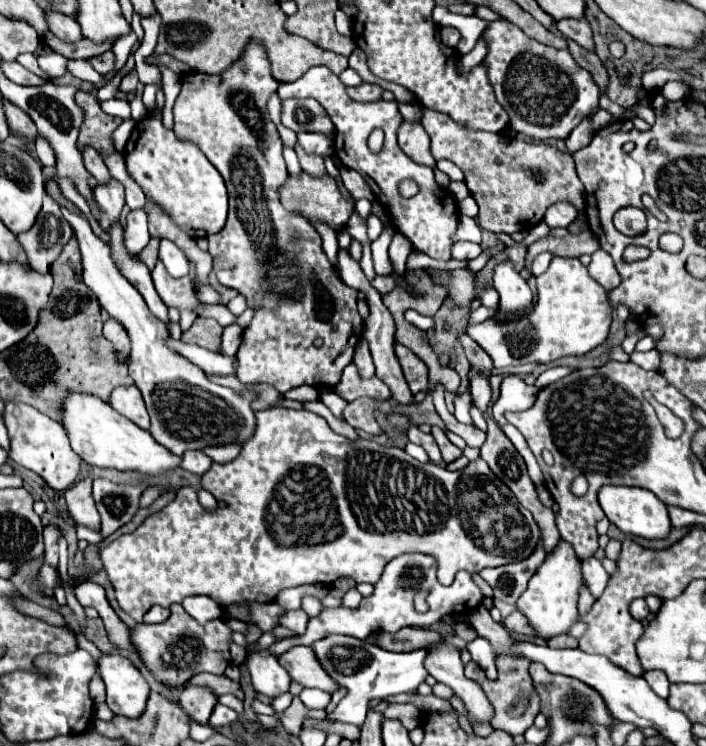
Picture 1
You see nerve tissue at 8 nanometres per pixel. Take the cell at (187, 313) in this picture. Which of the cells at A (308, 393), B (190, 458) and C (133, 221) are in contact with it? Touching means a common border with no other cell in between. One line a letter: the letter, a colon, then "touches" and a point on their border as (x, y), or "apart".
A: apart
B: apart
C: apart

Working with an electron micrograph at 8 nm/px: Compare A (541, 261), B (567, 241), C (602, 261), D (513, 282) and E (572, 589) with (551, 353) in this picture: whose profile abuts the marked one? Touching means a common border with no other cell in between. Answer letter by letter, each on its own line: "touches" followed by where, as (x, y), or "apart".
A: touches (546, 269)
B: touches (566, 256)
C: touches (595, 280)
D: touches (525, 312)
E: apart

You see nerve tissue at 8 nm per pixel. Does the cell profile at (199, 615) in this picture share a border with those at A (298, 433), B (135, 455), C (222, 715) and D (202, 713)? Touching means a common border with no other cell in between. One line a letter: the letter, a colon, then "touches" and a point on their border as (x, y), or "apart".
A: touches (203, 595)
B: apart
C: apart
D: apart

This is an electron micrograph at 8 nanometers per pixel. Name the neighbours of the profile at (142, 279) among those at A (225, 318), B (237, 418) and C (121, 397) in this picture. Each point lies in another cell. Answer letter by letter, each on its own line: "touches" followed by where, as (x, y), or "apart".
A: apart
B: touches (134, 287)
C: apart

